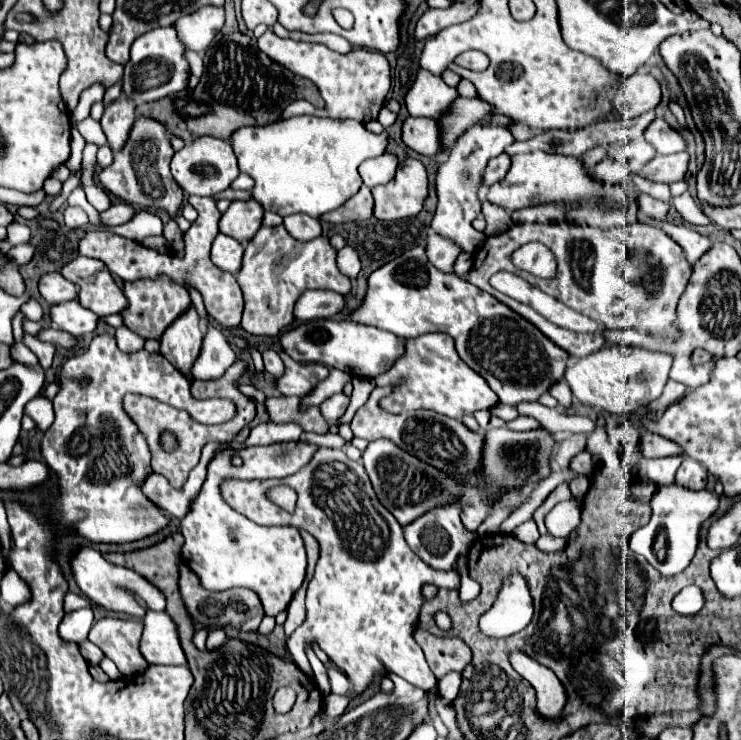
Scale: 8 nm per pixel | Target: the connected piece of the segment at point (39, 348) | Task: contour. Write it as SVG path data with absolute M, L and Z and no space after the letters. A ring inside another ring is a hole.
M25 334L25 344L33 350L33 354L39 358L39 364L45 366L46 371L51 366L51 362L53 362L55 346L53 344L47 344L47 342L41 342L39 338L35 338L31 334Z

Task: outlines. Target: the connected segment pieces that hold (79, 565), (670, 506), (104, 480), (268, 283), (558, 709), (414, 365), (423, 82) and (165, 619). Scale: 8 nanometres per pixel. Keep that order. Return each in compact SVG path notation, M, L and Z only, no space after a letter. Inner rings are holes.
M81 546L73 554L73 558L71 558L71 574L73 574L79 590L89 600L93 600L95 604L103 606L105 610L125 612L125 614L135 616L135 618L143 618L147 610L165 610L165 598L153 584L149 584L143 576L139 576L137 572L133 572L129 568L123 568L123 566L107 562L101 556L101 552L97 552L97 550L89 548L89 546Z
M677 482L657 484L651 498L651 520L631 536L631 550L645 556L645 560L663 576L685 570L697 550L699 526L717 510L717 506L719 498L709 490L693 492Z
M101 334L95 336L89 350L69 358L59 374L59 392L53 398L53 410L55 410L55 422L45 432L41 442L41 452L45 458L45 464L59 476L59 496L57 508L59 508L59 520L63 524L69 524L77 528L77 532L91 542L105 542L105 544L121 544L121 542L133 542L137 538L145 538L149 534L155 534L163 526L167 526L167 518L161 514L161 510L151 504L141 494L141 482L151 472L149 466L149 448L145 438L139 434L137 426L127 418L127 414L121 408L121 400L127 392L145 394L151 398L157 398L169 406L185 408L197 422L202 424L223 424L225 420L231 420L237 412L235 404L225 398L213 398L213 400L195 400L189 394L189 380L173 368L161 354L151 354L145 348L137 352L123 352L117 346L117 340L113 336ZM87 378L89 384L75 384L75 380Z
M261 226L245 246L243 268L237 274L237 282L241 284L245 298L241 326L257 336L277 336L283 328L291 326L293 304L305 290L333 290L347 294L351 290L351 282L339 272L335 256L337 252L325 236L309 242L297 242L289 236L285 226Z
M521 652L511 654L511 664L535 688L537 712L547 720L557 720L567 704L567 692L561 680L549 668Z
M433 332L417 338L405 340L405 352L389 372L375 378L377 386L399 384L393 394L381 400L381 408L389 414L401 414L401 410L433 410L437 414L461 420L475 410L489 410L499 400L497 394L489 388L487 380L467 368L467 364L457 356L451 336L443 332Z
M417 66L415 78L405 94L405 106L411 116L439 118L443 110L457 98L457 90L447 86L439 76Z
M147 612L141 638L141 654L147 664L183 666L187 664L177 638L177 628L167 612Z

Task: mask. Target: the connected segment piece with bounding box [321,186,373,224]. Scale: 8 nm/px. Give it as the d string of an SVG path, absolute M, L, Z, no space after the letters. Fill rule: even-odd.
M361 186L359 192L353 194L341 208L321 216L321 222L343 224L343 222L353 222L353 220L367 220L371 218L371 214L373 214L371 190L367 186Z

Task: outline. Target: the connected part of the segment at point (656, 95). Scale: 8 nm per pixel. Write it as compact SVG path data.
M651 74L627 76L621 80L619 90L613 96L613 106L623 118L635 118L647 110L653 110L661 100L661 86Z

